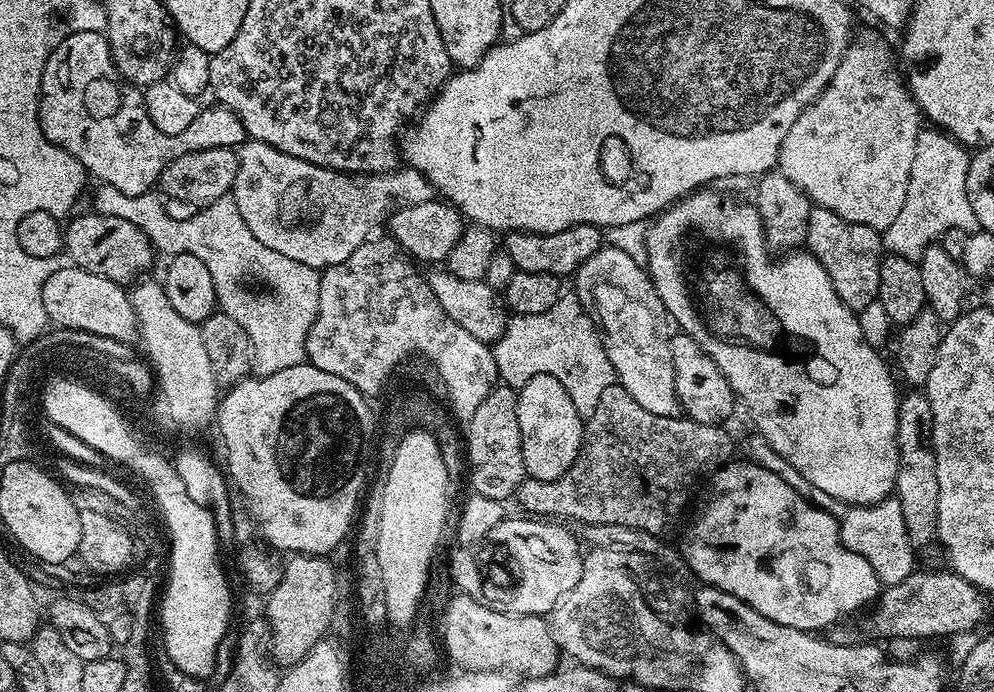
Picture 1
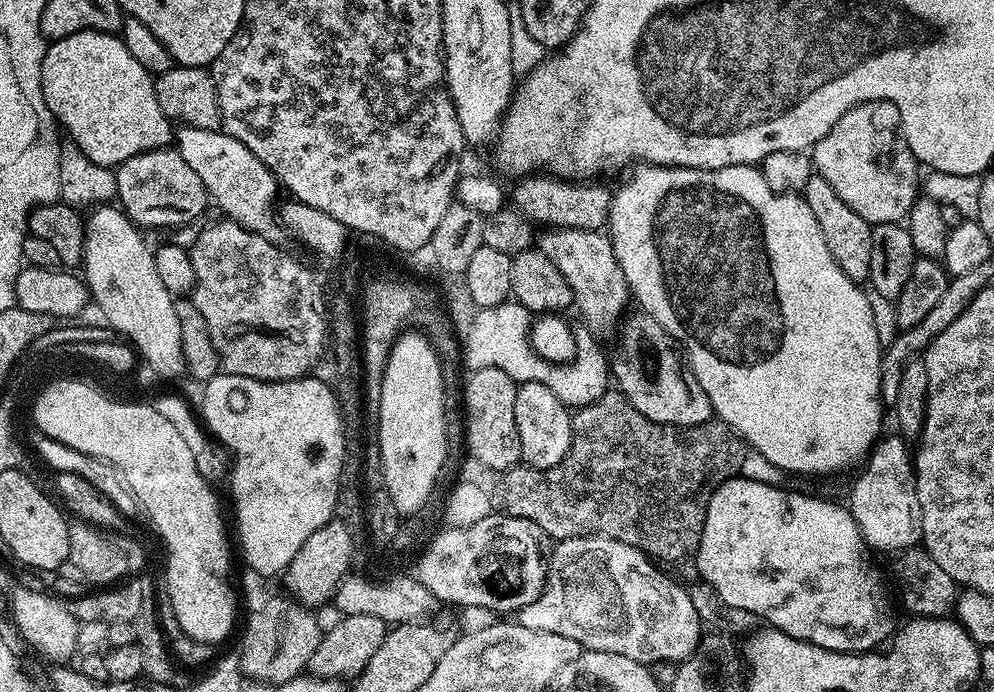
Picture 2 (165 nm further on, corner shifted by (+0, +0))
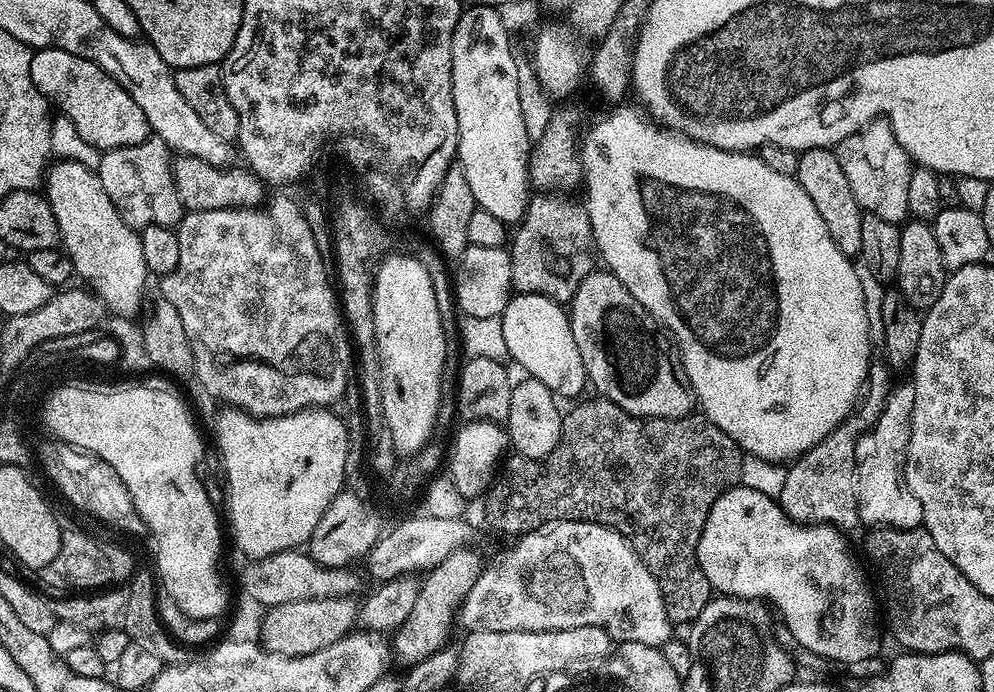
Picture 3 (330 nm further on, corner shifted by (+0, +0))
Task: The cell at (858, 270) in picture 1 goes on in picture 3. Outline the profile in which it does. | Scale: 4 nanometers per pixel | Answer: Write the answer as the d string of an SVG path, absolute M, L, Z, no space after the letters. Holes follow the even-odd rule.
M806 148L799 153L800 161L795 177L806 190L810 202L814 202L822 222L826 222L826 230L830 230L830 238L834 238L834 246L842 250L849 258L859 257L862 250L862 211L859 202L854 198L854 190L850 190L850 181L842 171L842 162L838 162L832 148Z

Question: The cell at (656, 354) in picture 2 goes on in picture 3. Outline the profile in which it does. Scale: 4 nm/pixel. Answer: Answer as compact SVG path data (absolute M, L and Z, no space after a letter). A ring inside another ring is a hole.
M593 270L572 295L567 313L574 330L574 342L578 342L578 354L582 354L587 383L591 387L593 384L600 391L597 393L601 397L613 400L632 416L653 420L682 418L693 411L694 393L673 337L663 324L659 324L644 309L642 302L638 302L638 298L634 298L634 294L630 294L630 290L622 286L622 282L618 282L613 272Z

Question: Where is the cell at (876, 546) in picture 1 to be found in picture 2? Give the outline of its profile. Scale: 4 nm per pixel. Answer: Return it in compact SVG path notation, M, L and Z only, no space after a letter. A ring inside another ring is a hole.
M899 434L886 436L877 439L866 463L859 469L860 477L853 482L846 504L869 549L899 554L921 543L922 506L918 502L914 456L909 445Z

